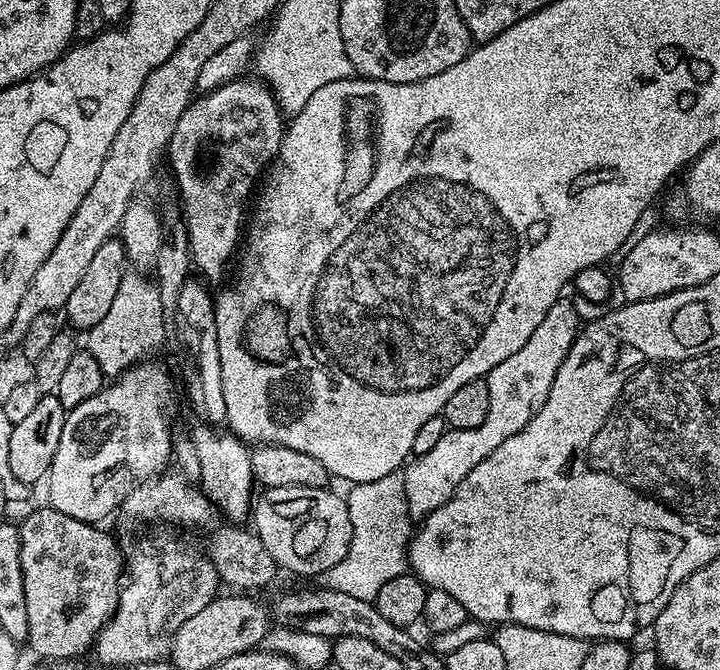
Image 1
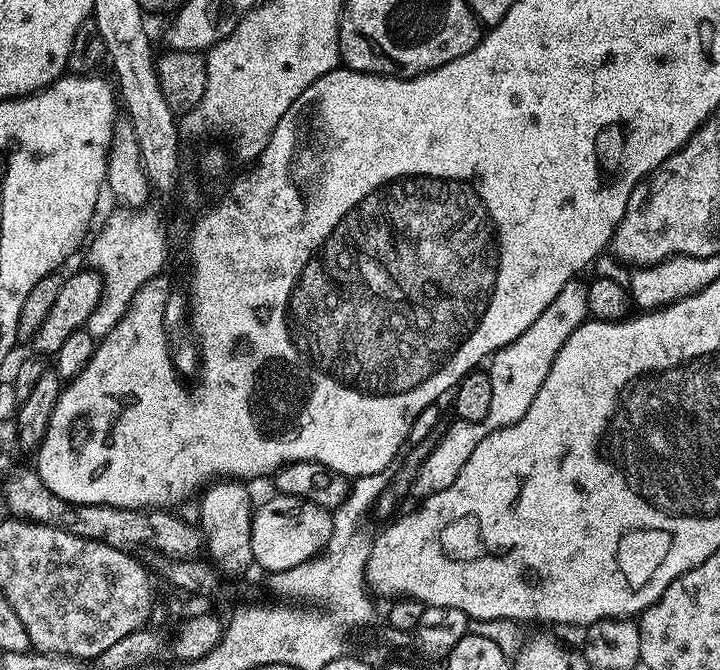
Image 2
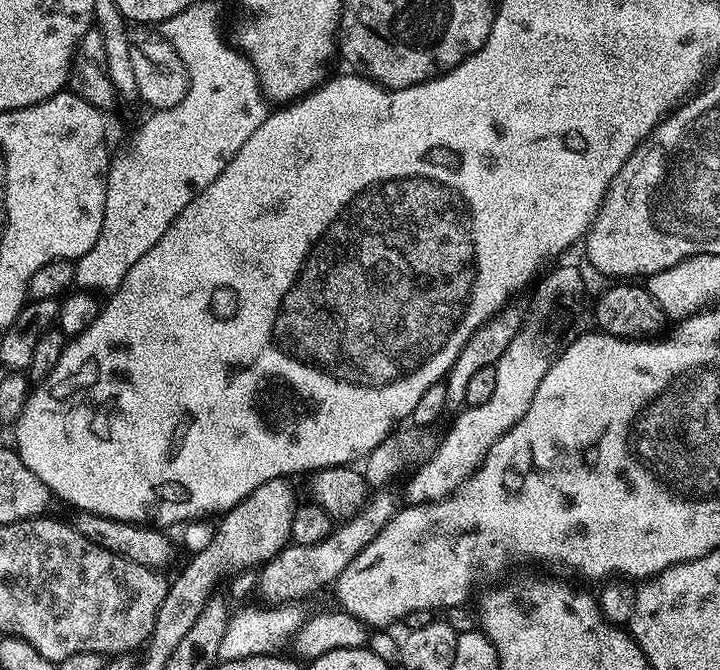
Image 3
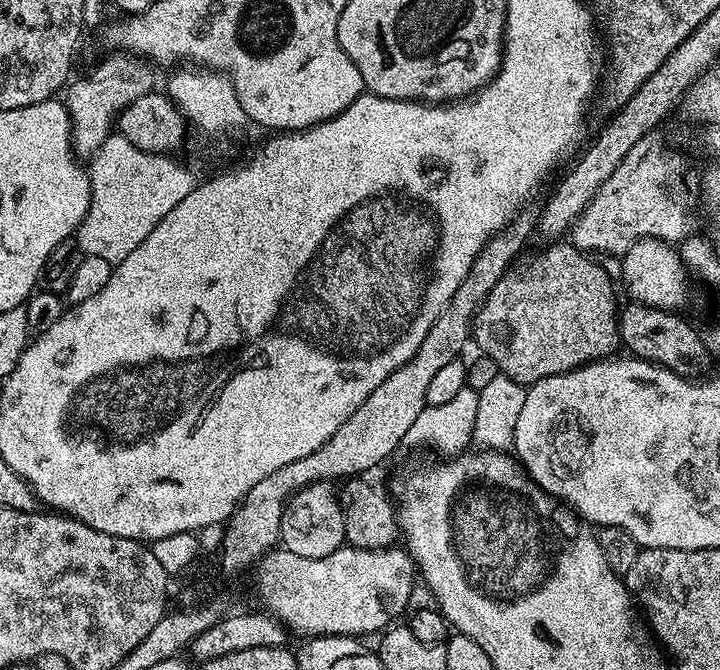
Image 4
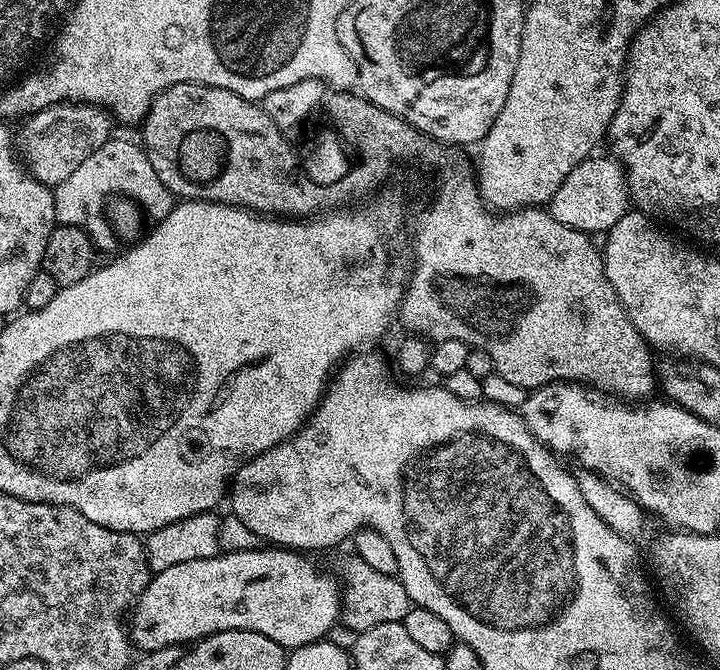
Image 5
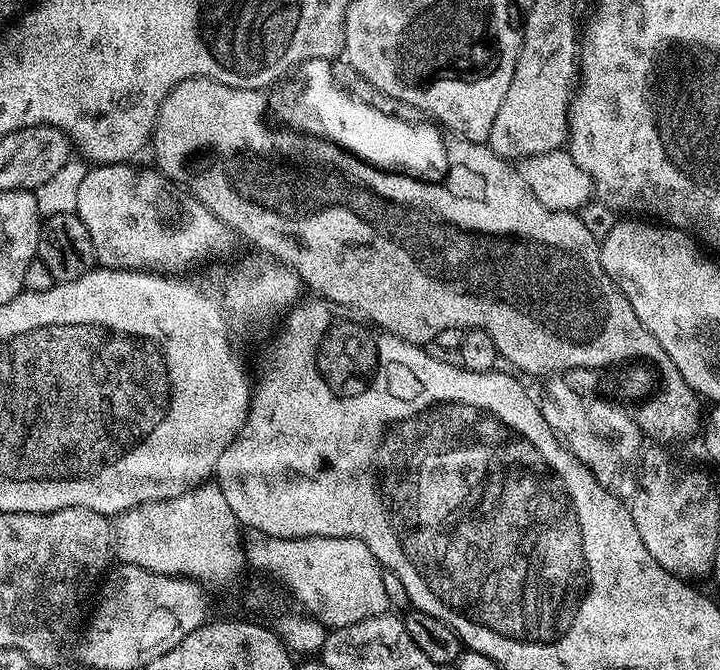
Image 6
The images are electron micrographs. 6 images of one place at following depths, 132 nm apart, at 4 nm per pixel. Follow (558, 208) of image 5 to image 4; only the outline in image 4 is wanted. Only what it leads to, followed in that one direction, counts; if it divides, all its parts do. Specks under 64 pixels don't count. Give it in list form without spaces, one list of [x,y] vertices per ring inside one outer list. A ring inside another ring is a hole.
[[[659,131],[649,132],[634,145],[634,150],[622,158],[622,166],[602,182],[602,188],[586,206],[584,213],[576,219],[570,229],[571,243],[581,252],[597,254],[605,252],[608,256],[623,257],[639,240],[664,240],[673,246],[679,245],[697,231],[698,184],[692,181],[688,173],[688,160],[676,148],[671,148],[660,137]]]

